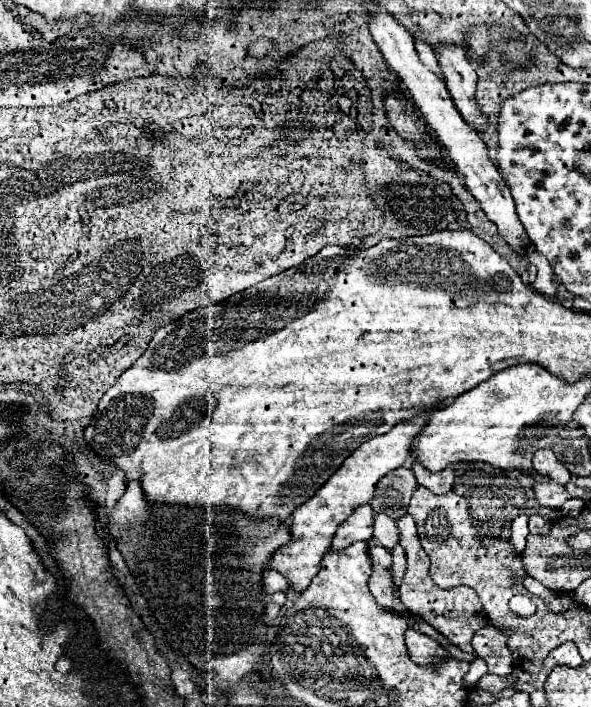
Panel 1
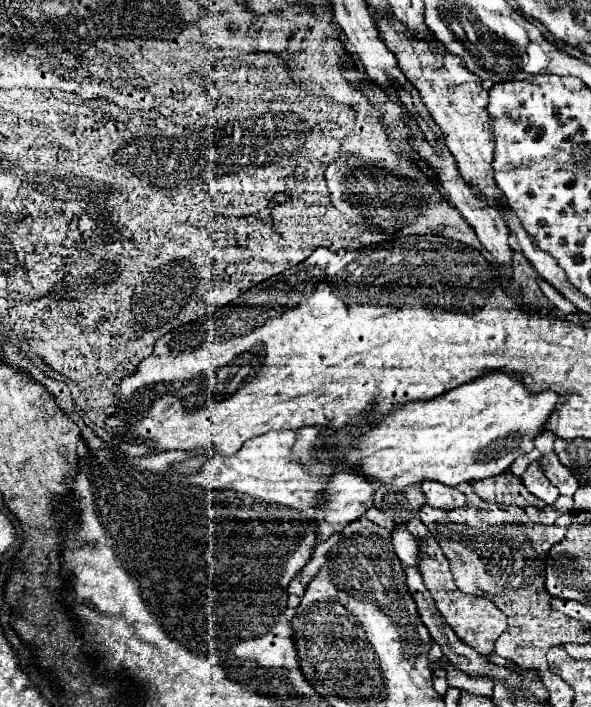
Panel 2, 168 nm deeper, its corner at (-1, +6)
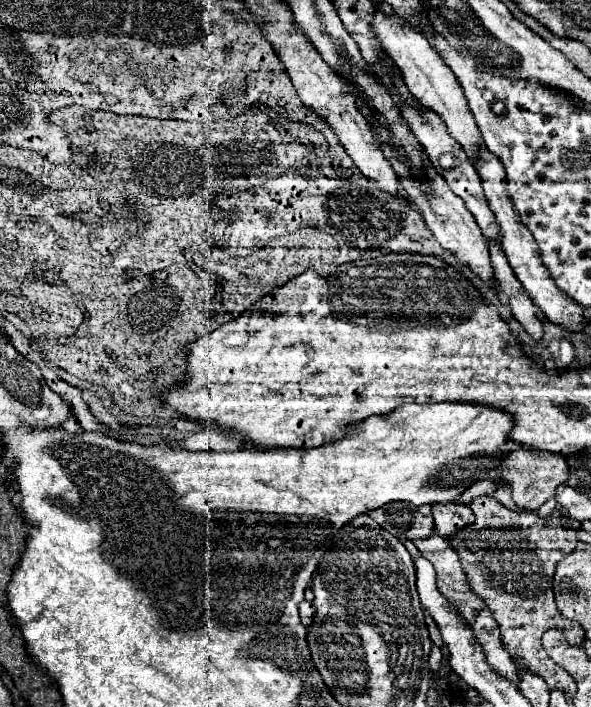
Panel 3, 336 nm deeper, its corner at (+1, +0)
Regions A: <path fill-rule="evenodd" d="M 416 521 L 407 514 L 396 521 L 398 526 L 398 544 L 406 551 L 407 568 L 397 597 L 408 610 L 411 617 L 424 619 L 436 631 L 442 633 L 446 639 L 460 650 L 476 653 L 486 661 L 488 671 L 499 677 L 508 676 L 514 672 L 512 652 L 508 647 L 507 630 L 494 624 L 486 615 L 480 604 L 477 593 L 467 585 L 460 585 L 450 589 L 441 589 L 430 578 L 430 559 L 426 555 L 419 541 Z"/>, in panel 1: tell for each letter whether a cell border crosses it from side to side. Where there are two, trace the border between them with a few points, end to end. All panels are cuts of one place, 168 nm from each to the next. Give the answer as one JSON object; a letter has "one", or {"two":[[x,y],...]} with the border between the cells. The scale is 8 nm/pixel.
{"A":{"two":[[488,618],[472,636],[470,644],[473,651]]}}

